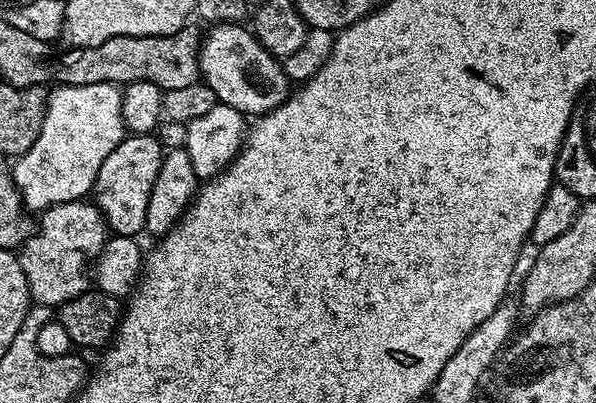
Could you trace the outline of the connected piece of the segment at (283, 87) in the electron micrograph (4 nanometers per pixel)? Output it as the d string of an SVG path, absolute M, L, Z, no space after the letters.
M218 23L208 28L200 47L200 78L215 93L218 103L246 117L265 115L283 105L291 94L285 68L241 23Z

